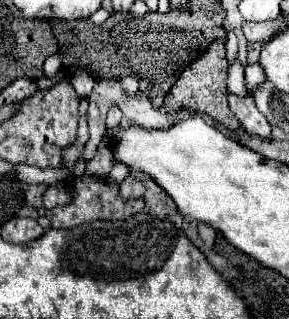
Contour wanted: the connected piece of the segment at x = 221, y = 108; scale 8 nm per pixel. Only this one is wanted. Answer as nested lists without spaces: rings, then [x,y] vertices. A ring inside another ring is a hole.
[[[214,40],[214,44],[210,44],[210,48],[204,52],[204,56],[200,56],[194,64],[190,64],[182,72],[182,76],[176,80],[176,84],[172,86],[172,90],[168,92],[168,96],[164,100],[166,112],[176,112],[178,108],[200,112],[200,114],[210,116],[212,120],[216,120],[224,128],[238,132],[238,128],[240,128],[238,118],[230,112],[230,106],[228,106],[226,70],[228,70],[228,60],[226,60],[224,40]]]

